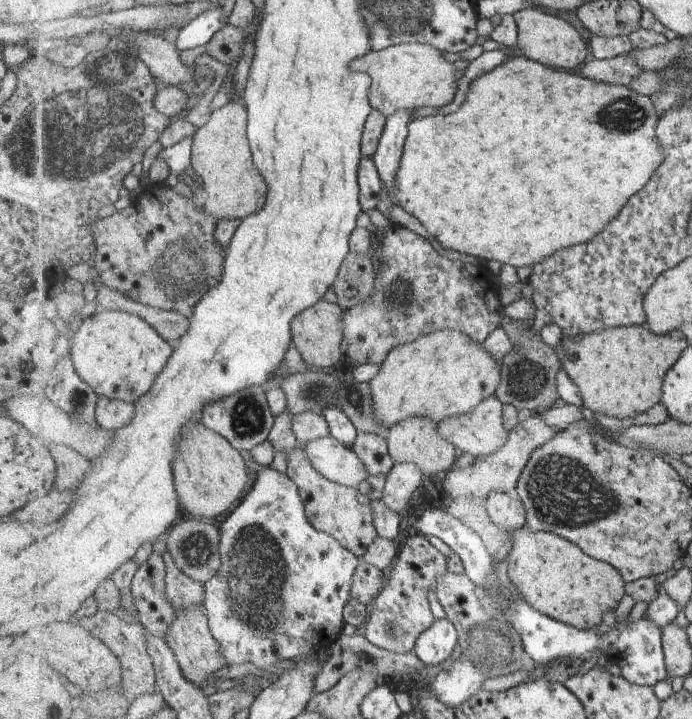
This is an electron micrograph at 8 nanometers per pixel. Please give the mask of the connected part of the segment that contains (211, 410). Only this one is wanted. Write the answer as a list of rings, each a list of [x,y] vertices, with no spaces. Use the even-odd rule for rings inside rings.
[[[261,385],[250,386],[245,390],[207,405],[201,416],[203,422],[211,430],[227,437],[237,450],[248,451],[269,439],[274,427],[274,418],[266,392],[261,388]]]

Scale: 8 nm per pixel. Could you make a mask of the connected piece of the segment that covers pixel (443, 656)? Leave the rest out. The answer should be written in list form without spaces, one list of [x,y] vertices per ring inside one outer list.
[[[435,619],[434,623],[415,640],[413,654],[425,665],[443,664],[457,646],[457,630],[450,620]]]

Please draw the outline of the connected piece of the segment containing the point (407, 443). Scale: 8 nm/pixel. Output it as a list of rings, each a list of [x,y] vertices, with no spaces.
[[[407,417],[387,430],[388,449],[395,463],[415,463],[425,476],[435,472],[448,472],[455,466],[457,450],[438,429],[438,422],[431,417]]]

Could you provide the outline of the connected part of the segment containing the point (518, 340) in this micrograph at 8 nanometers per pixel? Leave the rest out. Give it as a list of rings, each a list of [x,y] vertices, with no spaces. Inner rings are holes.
[[[509,317],[503,320],[507,332],[511,332],[511,342],[513,348],[510,353],[504,356],[502,364],[502,381],[497,389],[496,396],[500,401],[511,403],[519,410],[527,408],[532,413],[538,413],[548,409],[551,405],[559,403],[559,384],[557,383],[557,372],[563,362],[559,361],[555,346],[549,346],[541,341],[539,333],[533,330],[532,323],[524,325],[523,321],[515,322]],[[511,322],[511,324],[507,324]],[[517,324],[517,326],[515,326]]]

